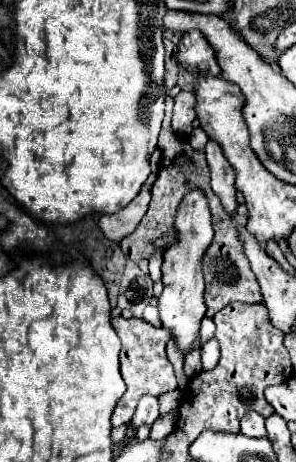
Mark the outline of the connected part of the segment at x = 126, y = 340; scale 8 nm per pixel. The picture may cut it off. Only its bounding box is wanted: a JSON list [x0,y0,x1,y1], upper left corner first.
[111,317,177,427]

